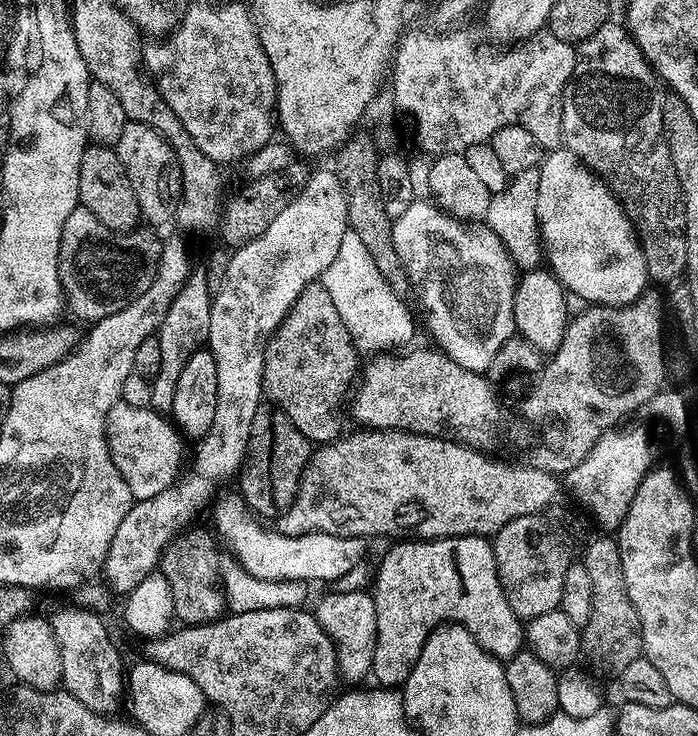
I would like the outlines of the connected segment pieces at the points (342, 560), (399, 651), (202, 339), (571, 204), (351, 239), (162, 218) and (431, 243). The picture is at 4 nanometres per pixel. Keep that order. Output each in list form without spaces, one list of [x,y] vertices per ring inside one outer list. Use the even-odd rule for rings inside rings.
[[[239,495],[228,496],[216,508],[215,531],[224,535],[224,540],[240,558],[239,563],[250,575],[268,580],[329,580],[335,582],[361,563],[362,544],[350,536],[335,536],[311,532],[301,536],[283,536],[280,532],[259,528],[257,521],[246,514],[244,501]]]
[[[451,536],[450,538],[442,538],[441,540],[418,540],[415,538],[405,539],[403,542],[393,543],[386,558],[383,558],[382,564],[374,572],[374,583],[370,588],[370,595],[374,602],[374,610],[376,611],[376,645],[374,646],[374,658],[372,659],[371,679],[377,685],[395,689],[397,686],[403,685],[404,680],[410,674],[412,664],[418,658],[418,654],[422,650],[422,646],[428,641],[428,636],[441,624],[460,624],[467,630],[470,635],[476,639],[478,646],[482,650],[489,653],[501,662],[507,660],[514,654],[522,651],[526,644],[526,628],[519,616],[516,616],[504,597],[504,591],[500,586],[500,579],[496,574],[496,563],[494,562],[494,554],[492,553],[492,545],[483,536]]]
[[[193,271],[185,280],[180,293],[176,295],[158,329],[158,339],[162,350],[162,366],[158,374],[150,381],[152,386],[152,411],[159,414],[171,413],[174,406],[174,389],[178,387],[178,374],[182,374],[182,366],[195,352],[201,351],[207,345],[210,330],[210,310],[212,297],[208,293],[207,278],[203,271]]]
[[[566,146],[553,149],[545,155],[545,160],[538,169],[538,218],[540,224],[542,252],[547,265],[550,265],[553,276],[565,289],[584,300],[586,304],[596,306],[596,288],[604,288],[604,280],[608,280],[608,260],[610,260],[610,276],[616,278],[618,284],[628,284],[632,280],[642,282],[642,258],[644,251],[640,245],[640,237],[624,213],[624,208],[610,191],[607,184],[589,171],[573,151]]]
[[[351,231],[342,234],[338,254],[334,254],[334,262],[326,266],[322,283],[328,300],[334,302],[334,310],[338,312],[338,318],[348,331],[357,353],[388,354],[393,350],[407,349],[411,345],[408,343],[416,332],[412,316],[408,313],[407,306],[400,301],[401,293],[395,292],[386,278],[382,278],[378,266],[374,266],[374,258],[370,258],[358,234]]]
[[[125,123],[122,138],[114,145],[116,157],[126,170],[126,178],[138,198],[141,217],[152,224],[172,224],[178,203],[178,165],[176,153],[160,133],[150,126]]]
[[[427,199],[418,200],[392,225],[392,241],[396,259],[404,269],[407,287],[412,288],[424,315],[424,324],[437,349],[468,372],[489,371],[502,346],[513,339],[514,296],[518,269],[502,246],[502,242],[486,226],[469,226],[456,220]]]

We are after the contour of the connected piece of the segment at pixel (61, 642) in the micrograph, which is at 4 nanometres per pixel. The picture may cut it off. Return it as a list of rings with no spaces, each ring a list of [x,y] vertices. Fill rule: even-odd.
[[[69,606],[50,616],[54,638],[62,658],[62,688],[92,712],[112,714],[126,696],[126,668],[120,665],[120,652],[108,637],[108,628],[101,617],[84,608]]]

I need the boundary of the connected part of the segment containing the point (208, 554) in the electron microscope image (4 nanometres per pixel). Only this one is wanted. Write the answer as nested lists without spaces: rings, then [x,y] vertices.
[[[185,531],[171,540],[160,556],[159,572],[170,582],[170,594],[174,598],[175,619],[181,625],[210,624],[225,615],[225,589],[220,574],[220,556],[215,552],[213,533]]]

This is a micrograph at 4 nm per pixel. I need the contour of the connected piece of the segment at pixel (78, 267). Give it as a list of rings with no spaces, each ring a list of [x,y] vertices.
[[[77,206],[62,226],[62,238],[58,246],[58,278],[63,303],[80,320],[95,322],[118,314],[134,298],[138,298],[156,276],[160,266],[162,244],[148,232],[136,230],[131,233],[132,248],[123,252],[115,244],[113,233],[83,208]]]

